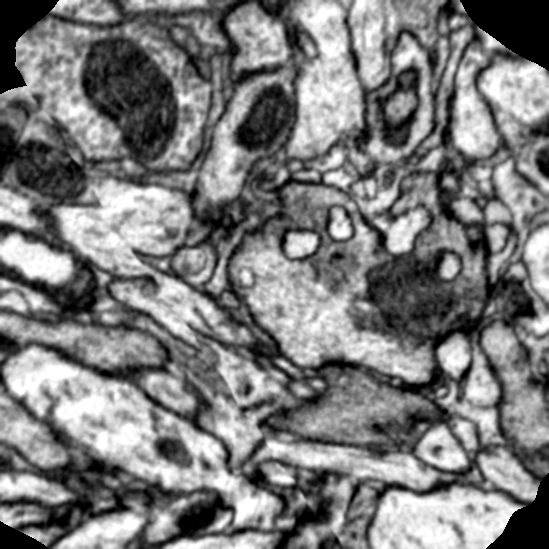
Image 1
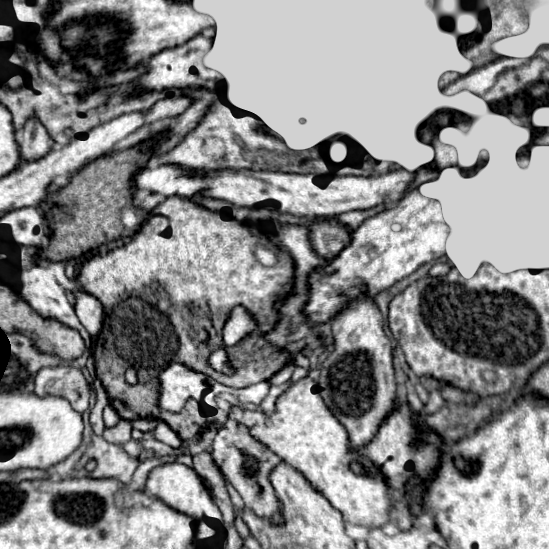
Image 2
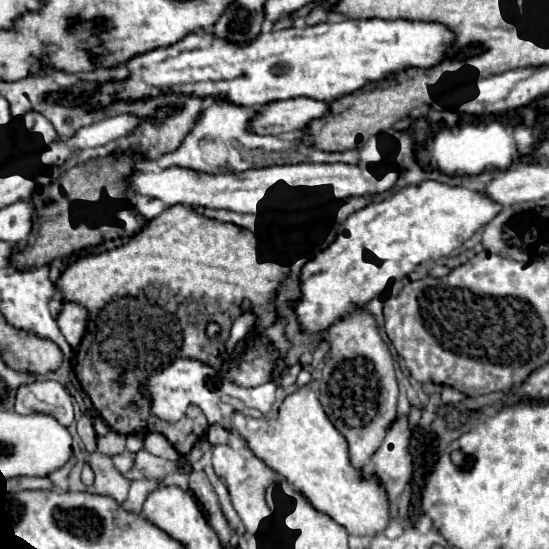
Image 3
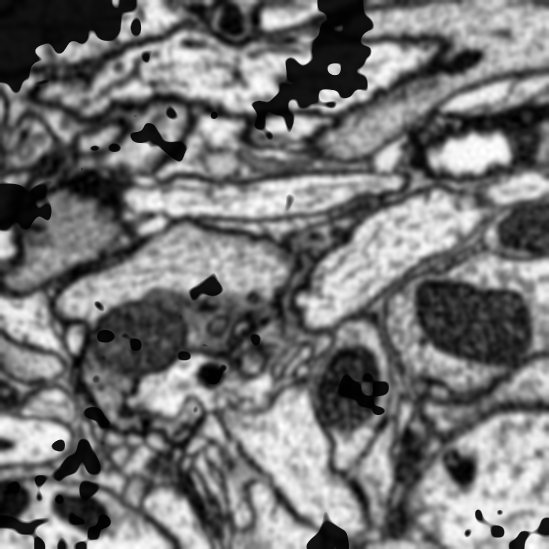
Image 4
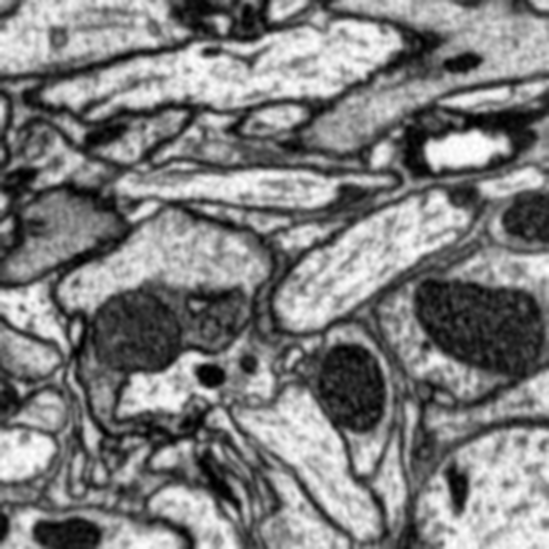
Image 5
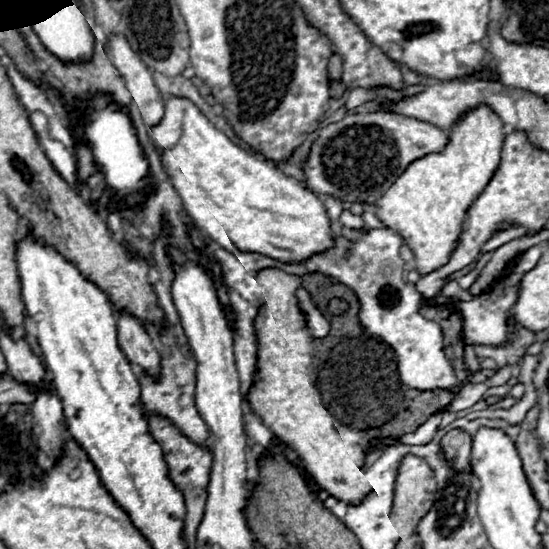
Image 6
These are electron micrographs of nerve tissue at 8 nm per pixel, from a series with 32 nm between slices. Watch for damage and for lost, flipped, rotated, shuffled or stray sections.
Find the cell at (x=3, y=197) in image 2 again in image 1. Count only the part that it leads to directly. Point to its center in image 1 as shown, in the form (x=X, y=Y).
(x=402, y=469)

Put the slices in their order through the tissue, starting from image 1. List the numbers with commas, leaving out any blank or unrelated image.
1, 2, 3, 4, 5, 6

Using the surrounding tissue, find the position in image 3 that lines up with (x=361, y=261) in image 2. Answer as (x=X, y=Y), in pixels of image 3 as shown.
(x=353, y=259)

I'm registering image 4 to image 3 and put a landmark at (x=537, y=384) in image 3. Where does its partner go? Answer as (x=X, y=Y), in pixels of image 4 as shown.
(x=524, y=382)

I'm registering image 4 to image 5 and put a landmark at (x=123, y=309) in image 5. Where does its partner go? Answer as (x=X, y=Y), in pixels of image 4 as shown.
(x=125, y=317)

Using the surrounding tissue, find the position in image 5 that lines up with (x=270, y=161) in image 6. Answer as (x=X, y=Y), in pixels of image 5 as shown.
(x=373, y=299)

